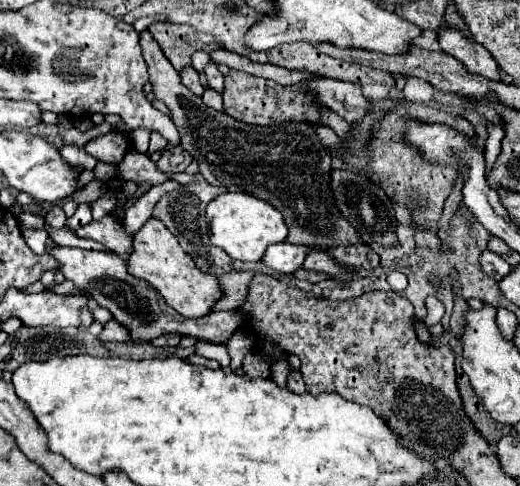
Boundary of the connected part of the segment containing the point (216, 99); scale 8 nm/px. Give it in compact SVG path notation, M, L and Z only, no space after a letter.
M206 89L206 92L204 92L201 98L207 107L217 110L218 112L223 111L222 94L219 94L212 89Z

